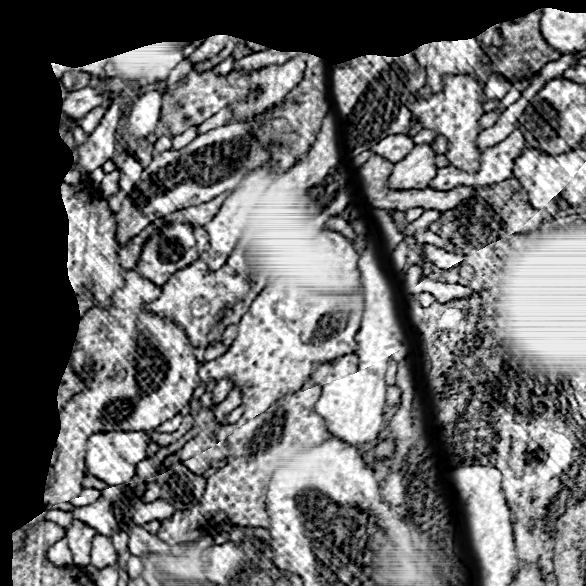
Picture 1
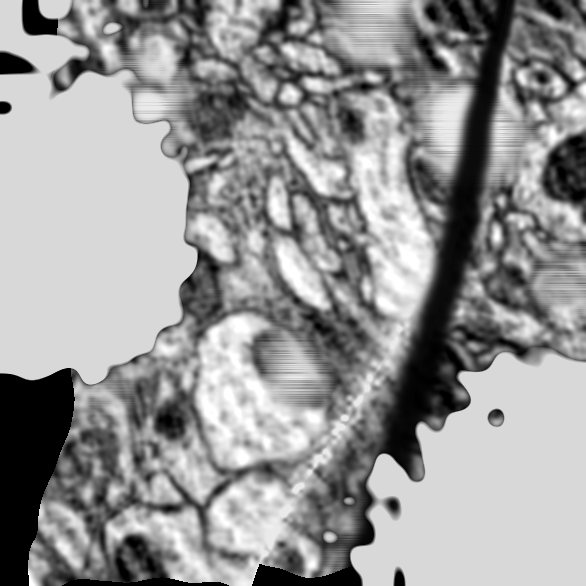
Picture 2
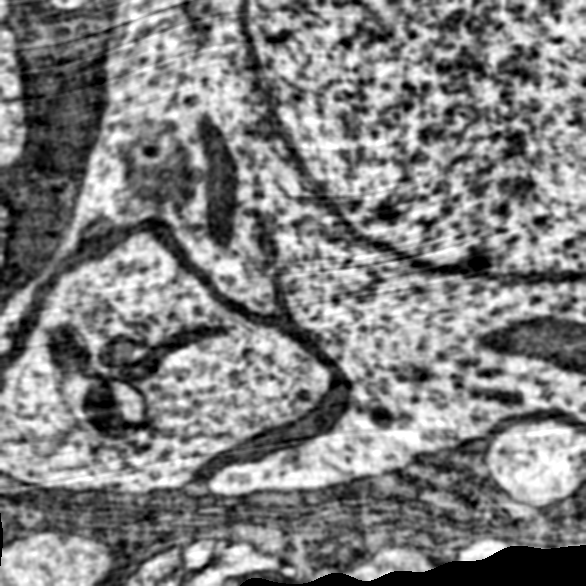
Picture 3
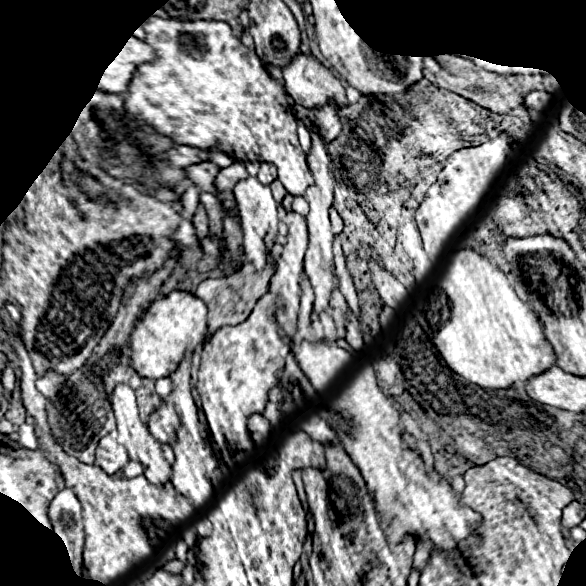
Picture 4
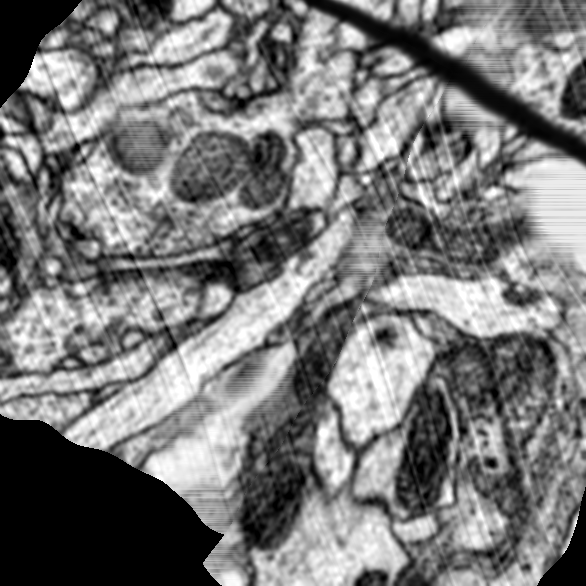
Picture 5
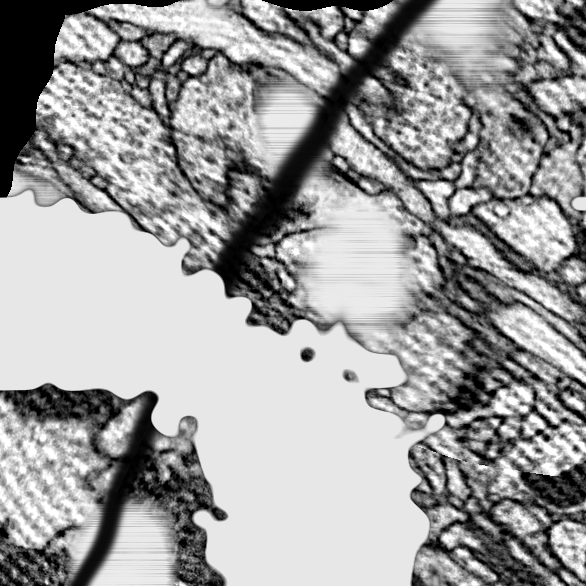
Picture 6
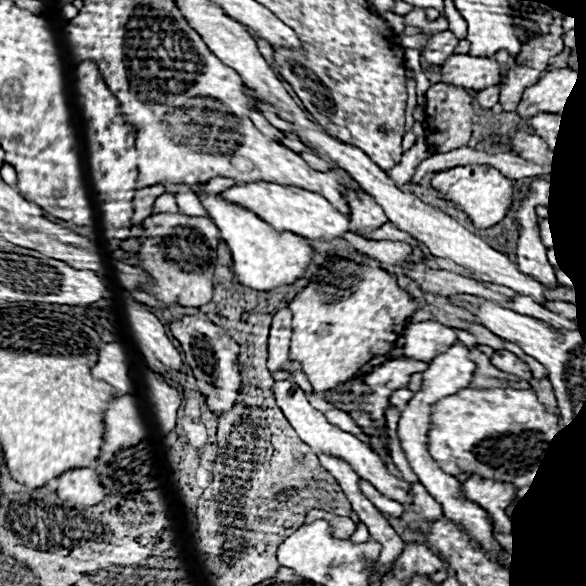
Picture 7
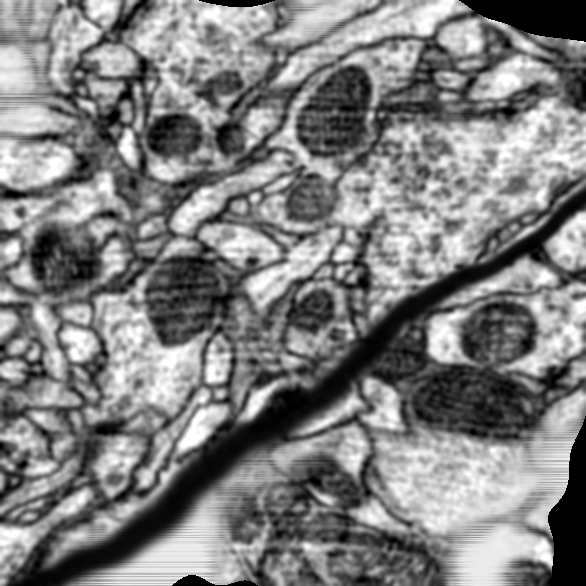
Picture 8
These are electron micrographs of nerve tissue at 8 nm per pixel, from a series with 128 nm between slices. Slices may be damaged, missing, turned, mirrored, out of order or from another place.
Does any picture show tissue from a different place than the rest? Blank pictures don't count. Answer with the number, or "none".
3

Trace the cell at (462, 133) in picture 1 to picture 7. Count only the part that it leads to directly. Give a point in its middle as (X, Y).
(494, 432)

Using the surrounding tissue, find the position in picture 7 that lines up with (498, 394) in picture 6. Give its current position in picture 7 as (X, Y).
(402, 349)

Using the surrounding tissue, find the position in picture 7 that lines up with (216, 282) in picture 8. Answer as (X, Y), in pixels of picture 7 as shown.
(314, 252)

